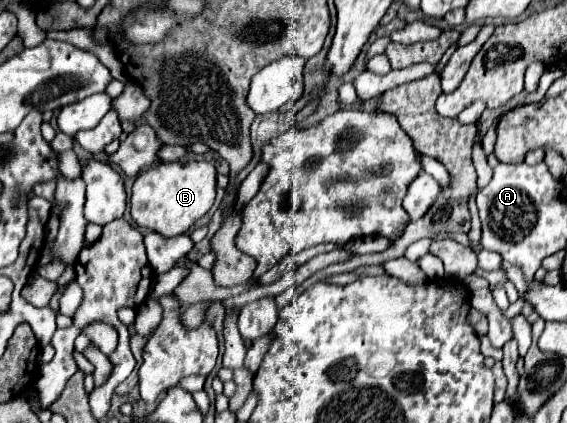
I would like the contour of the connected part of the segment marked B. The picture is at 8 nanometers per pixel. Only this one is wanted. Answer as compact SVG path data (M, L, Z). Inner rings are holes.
M159 162L143 170L133 184L129 198L131 220L139 228L149 228L163 238L185 234L215 202L217 172L211 162Z

